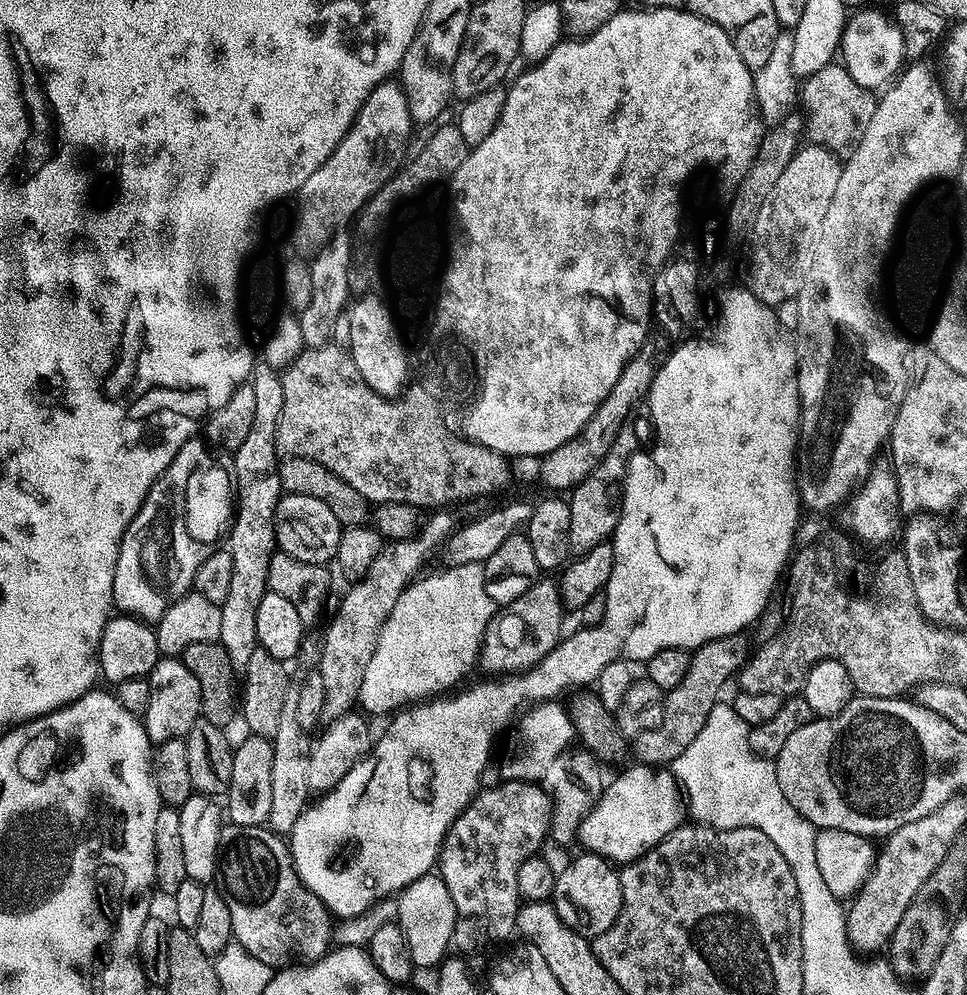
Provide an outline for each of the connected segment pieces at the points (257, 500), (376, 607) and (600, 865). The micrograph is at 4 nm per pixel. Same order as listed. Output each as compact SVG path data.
M260 362L253 367L250 383L254 386L255 395L254 426L234 454L234 519L227 537L227 547L234 558L234 574L230 581L230 591L226 594L226 602L220 605L222 630L218 641L230 654L232 665L238 670L248 665L250 654L254 654L258 647L258 602L262 602L265 592L268 591L268 563L275 543L272 516L282 495L276 451L276 427L282 414L284 381L281 373L271 364Z
M433 511L431 515L429 515L432 517L430 517L425 524L423 521L423 523L419 525L418 531L415 534L406 537L405 540L394 540L385 543L380 549L378 558L374 558L374 562L370 562L370 568L366 570L366 574L359 577L359 579L353 583L356 585L354 585L353 588L341 598L340 605L337 606L336 613L333 614L332 621L329 622L328 629L326 629L324 632L324 646L320 650L320 668L318 668L318 674L322 678L322 686L326 686L326 706L324 707L324 714L328 720L337 720L339 716L344 716L348 712L353 711L354 705L357 703L357 701L359 701L360 691L362 690L362 678L366 675L366 666L370 666L370 658L374 658L374 646L378 646L378 634L382 634L382 626L386 626L386 618L390 618L390 610L394 610L394 602L398 602L398 598L402 598L402 594L408 588L409 584L411 584L413 580L417 579L417 577L421 575L420 567L422 567L423 564L431 558L432 551L434 551L439 544L441 547L441 545L447 541L448 537L452 535L454 529L457 527L458 521L456 522L455 518L452 517L448 512L451 511Z
M595 854L583 855L574 857L564 869L559 869L551 903L566 926L581 936L595 938L614 926L622 906L622 886L617 865L611 860Z

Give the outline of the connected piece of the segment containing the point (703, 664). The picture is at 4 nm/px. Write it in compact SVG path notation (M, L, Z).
M736 636L714 638L701 648L695 649L692 652L690 670L686 674L686 678L682 678L682 682L678 682L678 686L674 686L674 690L670 690L664 697L662 726L658 726L658 730L648 730L646 734L642 734L635 740L634 756L637 756L635 759L645 766L670 766L674 762L674 758L678 758L678 754L682 754L682 750L686 750L686 746L690 746L690 742L694 742L694 738L698 736L698 730L702 730L702 726L706 724L710 710L721 699L720 691L723 690L724 683L731 676L733 679L739 673L749 655L749 649L744 649L743 642Z

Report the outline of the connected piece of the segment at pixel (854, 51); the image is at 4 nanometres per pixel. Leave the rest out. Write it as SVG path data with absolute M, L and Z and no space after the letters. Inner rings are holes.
M864 8L853 16L851 13L844 21L839 55L842 57L842 66L850 74L850 78L858 82L858 86L869 90L877 90L876 88L880 87L883 89L889 82L895 81L906 64L902 30L889 13L887 16L876 8Z

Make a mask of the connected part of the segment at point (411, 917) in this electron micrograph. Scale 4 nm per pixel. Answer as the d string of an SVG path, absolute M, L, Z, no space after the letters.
M438 874L418 878L399 893L397 900L400 901L396 904L395 919L398 921L398 927L404 931L413 969L435 969L449 955L456 925L454 898L450 898L450 890L445 886L444 879Z

